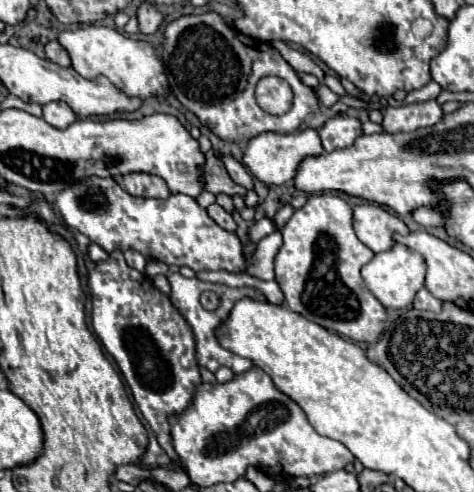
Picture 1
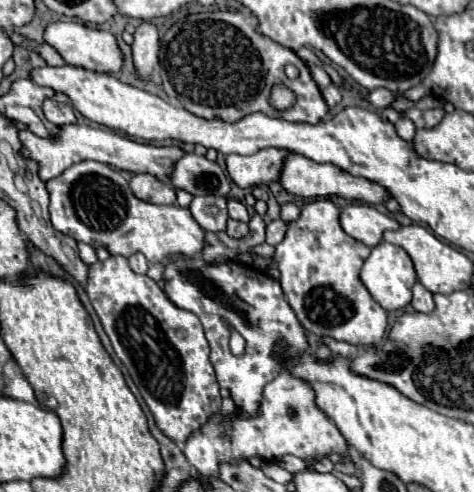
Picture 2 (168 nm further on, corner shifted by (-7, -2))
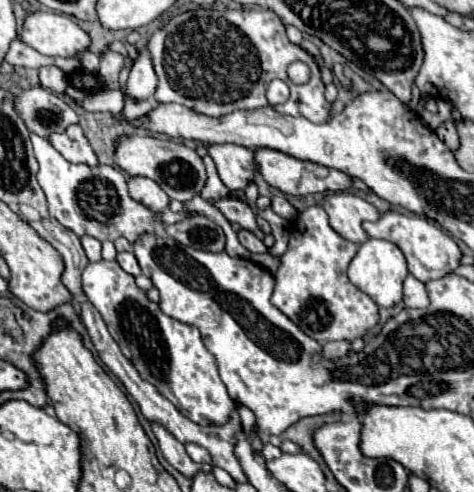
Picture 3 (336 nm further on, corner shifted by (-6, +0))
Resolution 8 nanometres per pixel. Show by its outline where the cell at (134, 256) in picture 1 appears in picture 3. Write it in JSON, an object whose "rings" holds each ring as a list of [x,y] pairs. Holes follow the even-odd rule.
{"rings":[[[118,252],[116,262],[122,266],[124,272],[128,272],[128,274],[132,274],[132,276],[138,276],[138,274],[140,274],[140,270],[138,270],[138,262],[136,262],[134,254],[130,254],[130,252]]]}

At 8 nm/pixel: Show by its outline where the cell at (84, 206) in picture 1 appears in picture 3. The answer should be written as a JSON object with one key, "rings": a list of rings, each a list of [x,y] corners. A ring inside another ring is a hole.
{"rings":[[[32,134],[30,138],[34,144],[34,156],[40,164],[38,184],[46,194],[48,212],[62,226],[70,228],[76,236],[88,234],[98,238],[100,242],[104,240],[114,242],[118,236],[124,236],[130,242],[134,242],[138,234],[144,232],[154,234],[162,226],[148,206],[142,206],[140,202],[130,198],[126,176],[118,168],[110,166],[90,168],[86,164],[66,162],[66,158],[62,158],[46,138],[38,138],[36,134]]]}

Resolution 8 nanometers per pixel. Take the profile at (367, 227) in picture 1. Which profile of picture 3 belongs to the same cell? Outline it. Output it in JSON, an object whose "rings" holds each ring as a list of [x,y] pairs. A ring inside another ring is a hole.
{"rings":[[[336,192],[336,194],[326,194],[320,200],[320,206],[326,210],[330,218],[330,226],[344,236],[350,242],[362,244],[368,240],[366,232],[362,230],[364,220],[378,218],[378,210],[364,198],[352,194],[352,192]]]}

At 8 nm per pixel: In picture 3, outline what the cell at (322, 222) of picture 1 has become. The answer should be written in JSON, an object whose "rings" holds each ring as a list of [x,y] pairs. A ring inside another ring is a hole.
{"rings":[[[320,206],[306,208],[292,226],[288,250],[282,256],[278,272],[274,274],[276,286],[270,302],[304,334],[320,344],[362,338],[366,330],[378,324],[378,306],[346,276],[346,268],[356,250],[358,244],[344,240],[332,230],[328,224],[328,214]]]}

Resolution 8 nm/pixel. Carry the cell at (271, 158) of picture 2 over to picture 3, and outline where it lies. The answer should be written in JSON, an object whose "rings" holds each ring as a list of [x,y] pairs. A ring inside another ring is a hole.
{"rings":[[[212,144],[206,148],[214,160],[220,180],[230,190],[242,190],[254,176],[254,154],[238,144]]]}

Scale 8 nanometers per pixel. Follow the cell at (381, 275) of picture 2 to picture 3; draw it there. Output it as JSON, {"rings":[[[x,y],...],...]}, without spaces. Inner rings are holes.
{"rings":[[[368,238],[364,244],[360,244],[356,256],[348,266],[350,282],[362,292],[366,292],[378,306],[384,306],[384,308],[392,308],[402,302],[402,282],[406,276],[408,276],[406,258],[400,252],[400,248],[380,238]]]}

